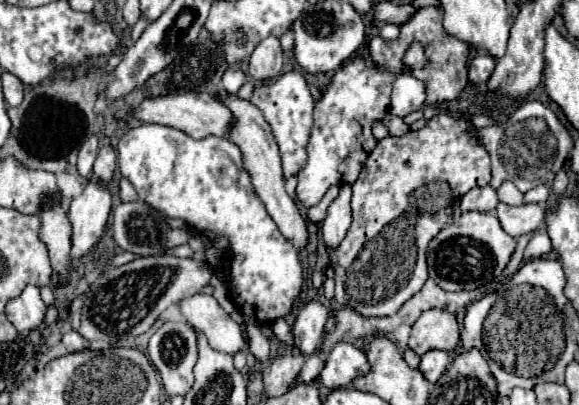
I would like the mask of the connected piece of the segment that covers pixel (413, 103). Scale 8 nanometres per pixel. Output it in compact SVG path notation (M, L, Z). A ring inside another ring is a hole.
M400 75L392 83L392 97L388 111L398 117L406 117L412 111L426 109L426 87L412 75Z

